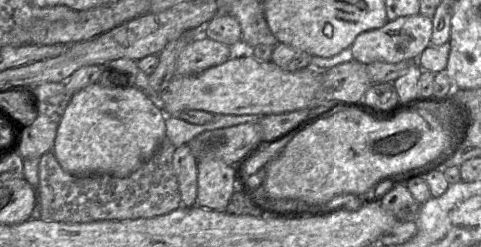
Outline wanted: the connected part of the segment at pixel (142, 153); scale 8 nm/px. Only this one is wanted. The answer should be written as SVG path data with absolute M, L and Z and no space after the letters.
M94 83L72 95L58 126L52 152L61 167L79 176L124 178L147 162L166 137L166 115L136 86L108 88Z

